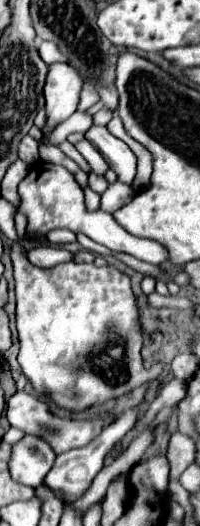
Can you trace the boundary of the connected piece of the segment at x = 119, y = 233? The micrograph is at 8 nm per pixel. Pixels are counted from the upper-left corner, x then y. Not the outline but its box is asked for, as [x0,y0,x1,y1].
[17,162,167,264]

